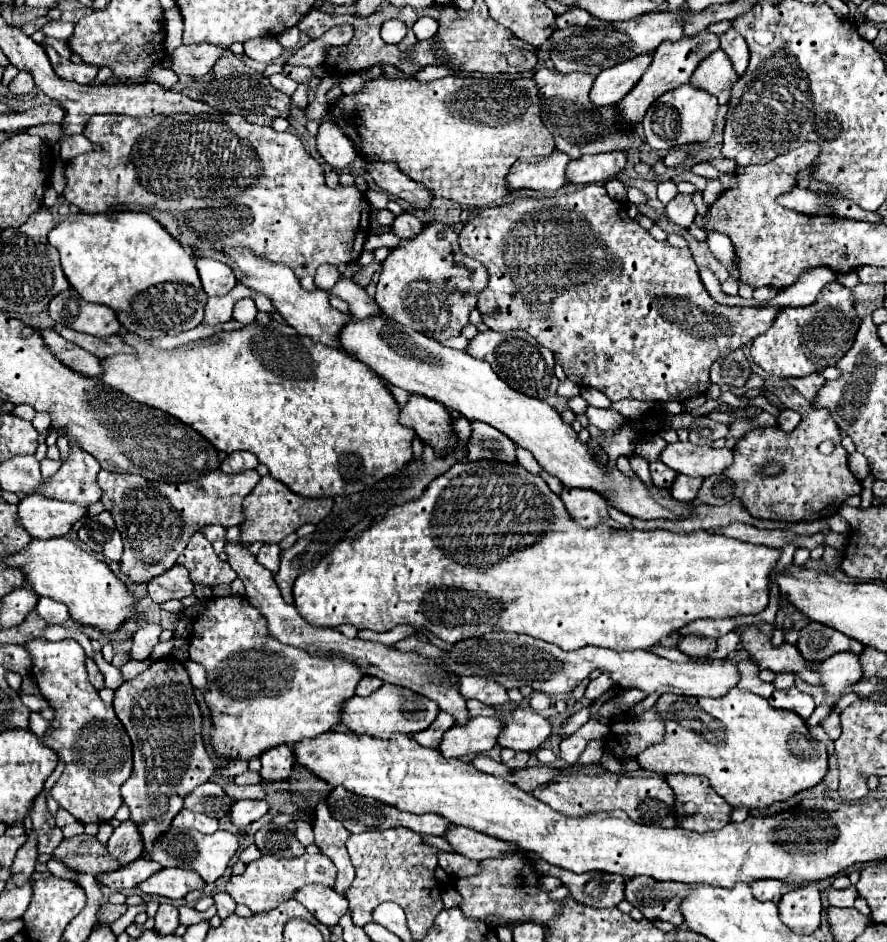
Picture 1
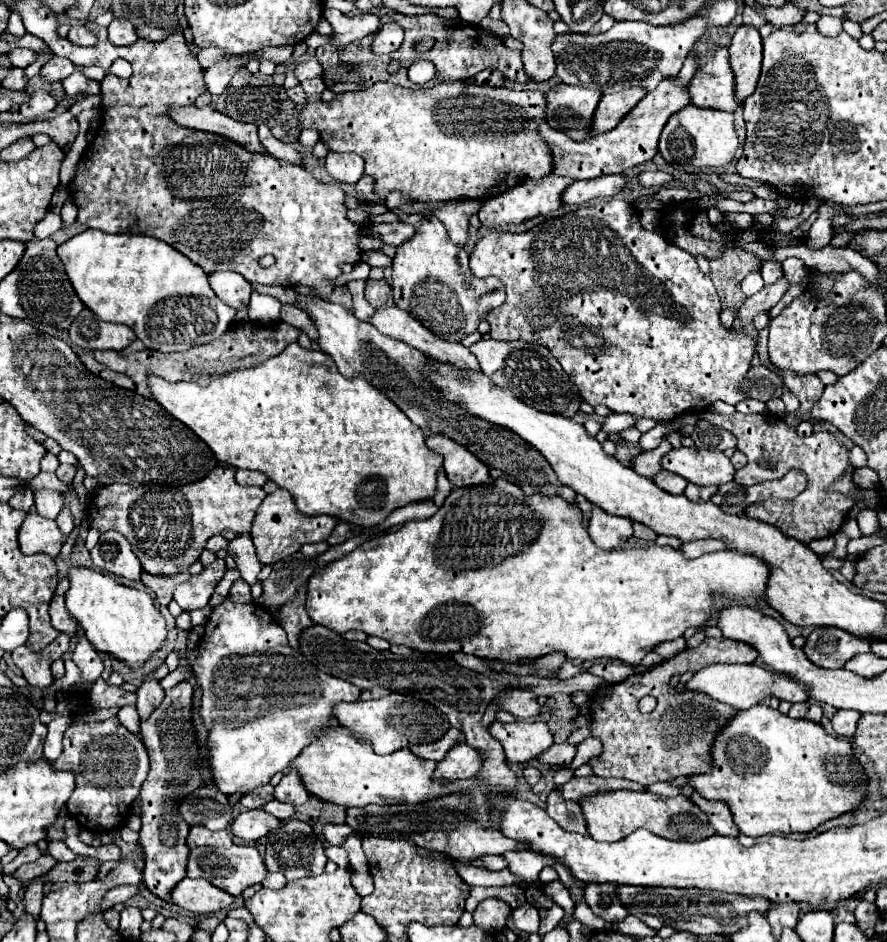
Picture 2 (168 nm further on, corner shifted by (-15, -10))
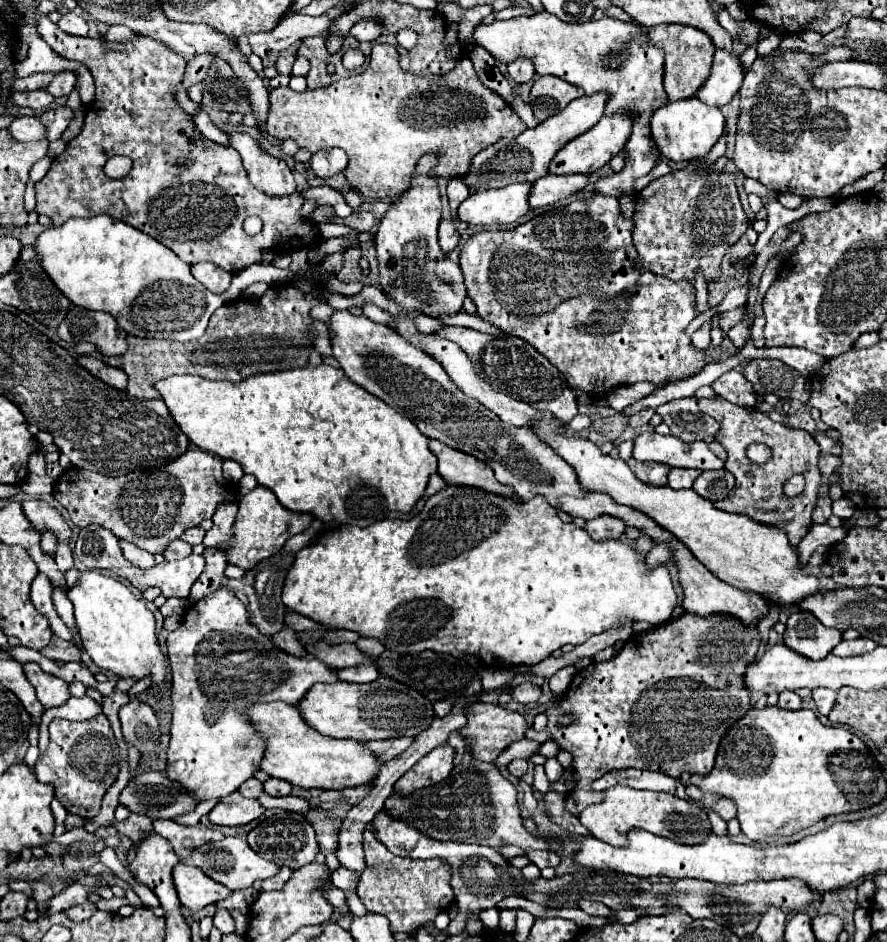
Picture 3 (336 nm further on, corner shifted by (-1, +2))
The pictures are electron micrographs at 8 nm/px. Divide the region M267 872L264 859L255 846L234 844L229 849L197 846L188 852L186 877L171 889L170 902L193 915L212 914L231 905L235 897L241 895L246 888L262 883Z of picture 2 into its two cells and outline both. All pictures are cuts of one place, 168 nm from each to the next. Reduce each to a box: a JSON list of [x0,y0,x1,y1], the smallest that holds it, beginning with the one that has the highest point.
[[186,844,268,896],[170,877,234,916]]

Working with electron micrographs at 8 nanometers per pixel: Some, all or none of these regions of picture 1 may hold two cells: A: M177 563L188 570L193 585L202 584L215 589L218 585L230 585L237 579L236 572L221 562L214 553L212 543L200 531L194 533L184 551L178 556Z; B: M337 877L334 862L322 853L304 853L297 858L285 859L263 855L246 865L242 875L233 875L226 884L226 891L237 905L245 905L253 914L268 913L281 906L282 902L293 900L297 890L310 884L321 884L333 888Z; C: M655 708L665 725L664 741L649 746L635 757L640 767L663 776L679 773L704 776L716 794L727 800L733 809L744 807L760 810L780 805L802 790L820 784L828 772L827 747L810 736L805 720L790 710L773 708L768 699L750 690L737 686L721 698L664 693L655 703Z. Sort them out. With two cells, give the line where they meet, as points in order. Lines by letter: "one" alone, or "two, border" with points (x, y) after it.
A: one
B: one
C: one

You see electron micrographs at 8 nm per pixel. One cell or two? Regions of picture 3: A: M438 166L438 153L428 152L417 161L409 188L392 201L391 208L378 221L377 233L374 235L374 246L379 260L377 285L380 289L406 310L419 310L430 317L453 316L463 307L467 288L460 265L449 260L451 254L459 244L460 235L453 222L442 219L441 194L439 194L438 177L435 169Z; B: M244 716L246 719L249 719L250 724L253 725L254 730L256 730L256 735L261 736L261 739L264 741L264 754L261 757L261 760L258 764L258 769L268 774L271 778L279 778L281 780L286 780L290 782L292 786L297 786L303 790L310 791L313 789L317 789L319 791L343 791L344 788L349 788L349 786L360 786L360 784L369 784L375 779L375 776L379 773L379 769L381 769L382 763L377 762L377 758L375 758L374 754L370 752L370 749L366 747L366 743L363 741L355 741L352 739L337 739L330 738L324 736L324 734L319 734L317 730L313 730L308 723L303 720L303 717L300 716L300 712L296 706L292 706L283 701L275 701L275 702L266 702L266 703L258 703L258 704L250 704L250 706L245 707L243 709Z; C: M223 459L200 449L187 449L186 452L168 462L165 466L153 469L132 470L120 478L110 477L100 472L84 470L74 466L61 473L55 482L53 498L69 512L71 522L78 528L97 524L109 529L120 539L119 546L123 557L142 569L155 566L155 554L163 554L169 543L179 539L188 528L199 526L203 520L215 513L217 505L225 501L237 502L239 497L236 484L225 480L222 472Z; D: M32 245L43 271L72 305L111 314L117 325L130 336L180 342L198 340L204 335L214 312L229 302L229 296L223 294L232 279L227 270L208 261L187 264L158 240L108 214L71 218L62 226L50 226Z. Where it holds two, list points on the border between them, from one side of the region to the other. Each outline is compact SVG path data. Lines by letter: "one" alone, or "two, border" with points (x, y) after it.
A: two, border (442, 219), (438, 223), (437, 241), (438, 246), (446, 255)
B: one
C: two, border (120, 539), (135, 543), (154, 554)
D: two, border (190, 265), (190, 273), (195, 278), (214, 293), (222, 294)

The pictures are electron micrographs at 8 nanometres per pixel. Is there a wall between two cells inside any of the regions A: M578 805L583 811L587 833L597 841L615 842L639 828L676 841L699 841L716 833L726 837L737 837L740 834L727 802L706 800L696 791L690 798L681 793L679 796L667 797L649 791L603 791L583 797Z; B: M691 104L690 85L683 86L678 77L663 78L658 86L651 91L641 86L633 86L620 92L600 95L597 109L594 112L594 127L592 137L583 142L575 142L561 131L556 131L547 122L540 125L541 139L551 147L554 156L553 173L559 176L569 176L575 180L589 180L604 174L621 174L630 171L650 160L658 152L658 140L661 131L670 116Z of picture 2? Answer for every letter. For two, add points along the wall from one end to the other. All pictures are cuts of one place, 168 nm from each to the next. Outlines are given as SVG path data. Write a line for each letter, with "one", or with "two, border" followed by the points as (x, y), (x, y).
A: two, border (690, 798), (705, 814), (708, 824), (715, 833)
B: two, border (648, 91), (617, 125), (606, 132), (592, 135)

